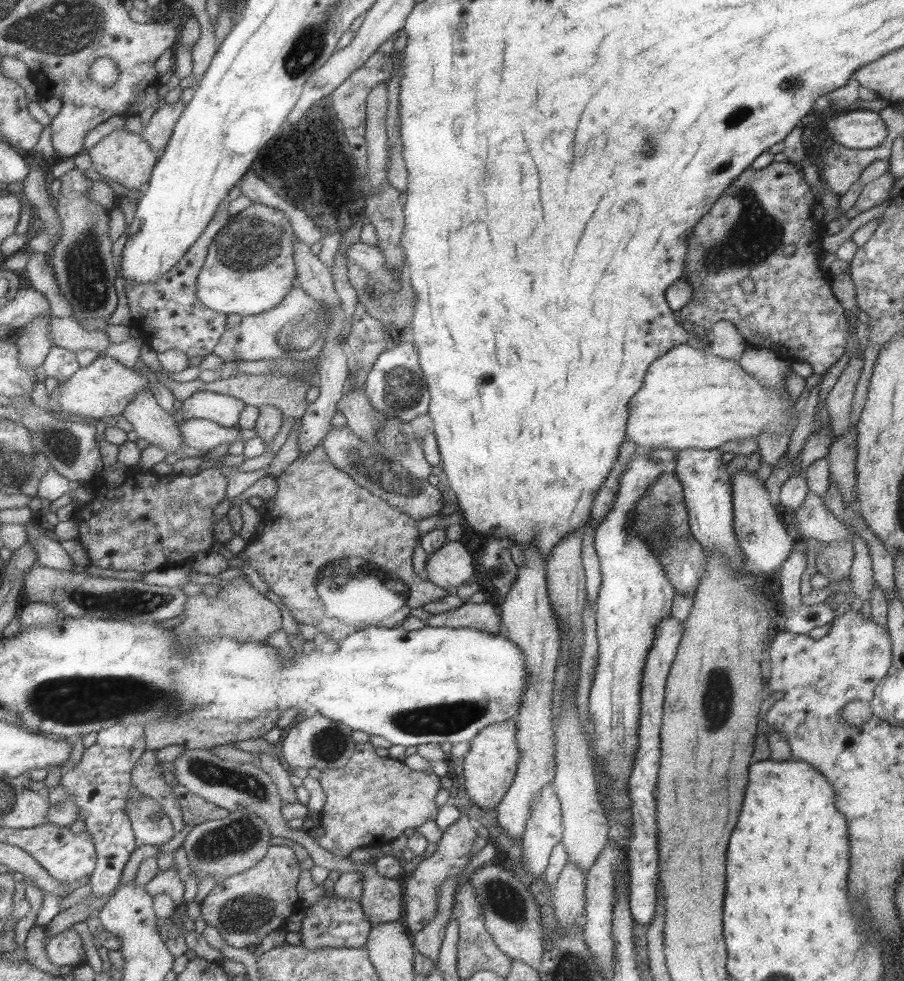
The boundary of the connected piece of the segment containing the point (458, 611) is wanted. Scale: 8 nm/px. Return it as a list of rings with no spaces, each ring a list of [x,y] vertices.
[[[484,601],[479,604],[468,602],[458,606],[456,609],[429,615],[423,621],[423,626],[435,628],[472,628],[473,630],[480,630],[489,634],[502,632],[500,616],[495,614],[493,605]]]

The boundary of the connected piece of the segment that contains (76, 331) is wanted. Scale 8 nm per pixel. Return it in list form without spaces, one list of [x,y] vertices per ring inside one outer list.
[[[52,316],[50,320],[51,334],[55,347],[65,348],[71,351],[91,350],[96,356],[103,356],[105,348],[109,346],[109,338],[103,331],[89,332],[80,321],[70,318],[57,318]]]

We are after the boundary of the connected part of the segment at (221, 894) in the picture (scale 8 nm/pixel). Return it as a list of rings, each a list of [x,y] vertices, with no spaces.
[[[269,845],[265,856],[251,868],[229,876],[199,902],[200,917],[213,926],[233,948],[259,945],[266,934],[277,930],[283,920],[300,908],[296,893],[299,876],[294,851],[288,845]]]

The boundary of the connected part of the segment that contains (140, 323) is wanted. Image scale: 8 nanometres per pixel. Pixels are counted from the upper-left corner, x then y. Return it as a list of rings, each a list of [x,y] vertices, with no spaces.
[[[226,201],[220,205],[207,223],[204,231],[195,239],[189,250],[173,265],[170,272],[165,273],[157,283],[139,285],[133,281],[125,281],[125,296],[129,306],[131,320],[129,326],[139,332],[145,344],[155,351],[163,353],[170,349],[183,352],[189,357],[205,357],[213,352],[226,326],[227,316],[205,309],[197,297],[197,276],[204,264],[208,246],[213,236],[225,226],[229,216]]]

